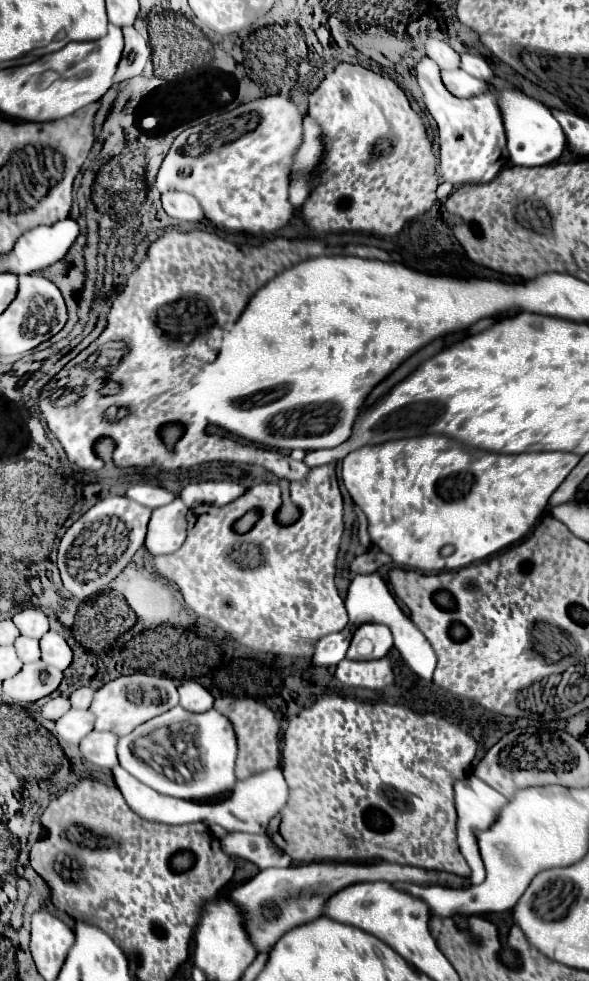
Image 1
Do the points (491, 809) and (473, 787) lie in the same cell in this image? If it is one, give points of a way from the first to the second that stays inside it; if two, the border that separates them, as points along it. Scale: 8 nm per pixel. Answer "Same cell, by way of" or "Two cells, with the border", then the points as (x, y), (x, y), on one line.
Same cell, by way of (491, 805)

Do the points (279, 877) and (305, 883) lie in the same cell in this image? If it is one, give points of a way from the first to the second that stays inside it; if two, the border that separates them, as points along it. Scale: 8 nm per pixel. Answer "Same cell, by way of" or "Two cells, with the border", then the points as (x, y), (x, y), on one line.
Same cell, by way of (292, 880)

